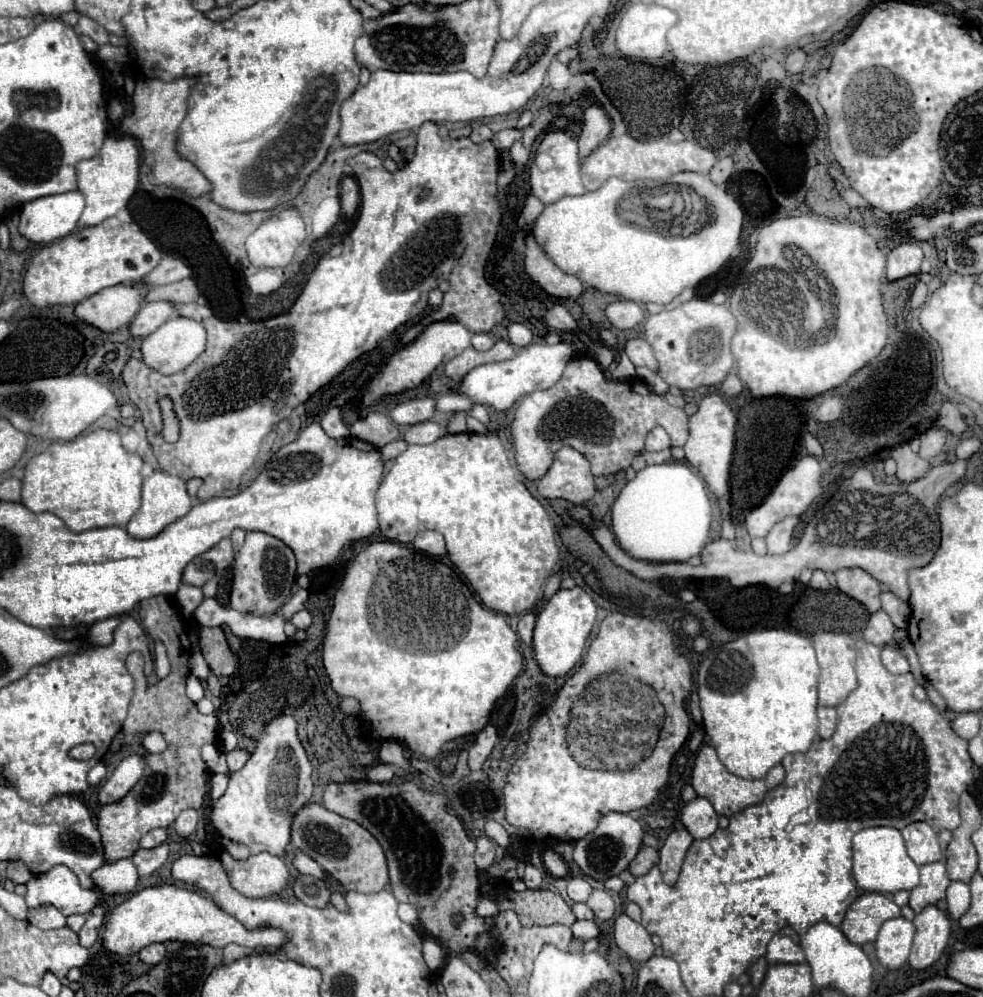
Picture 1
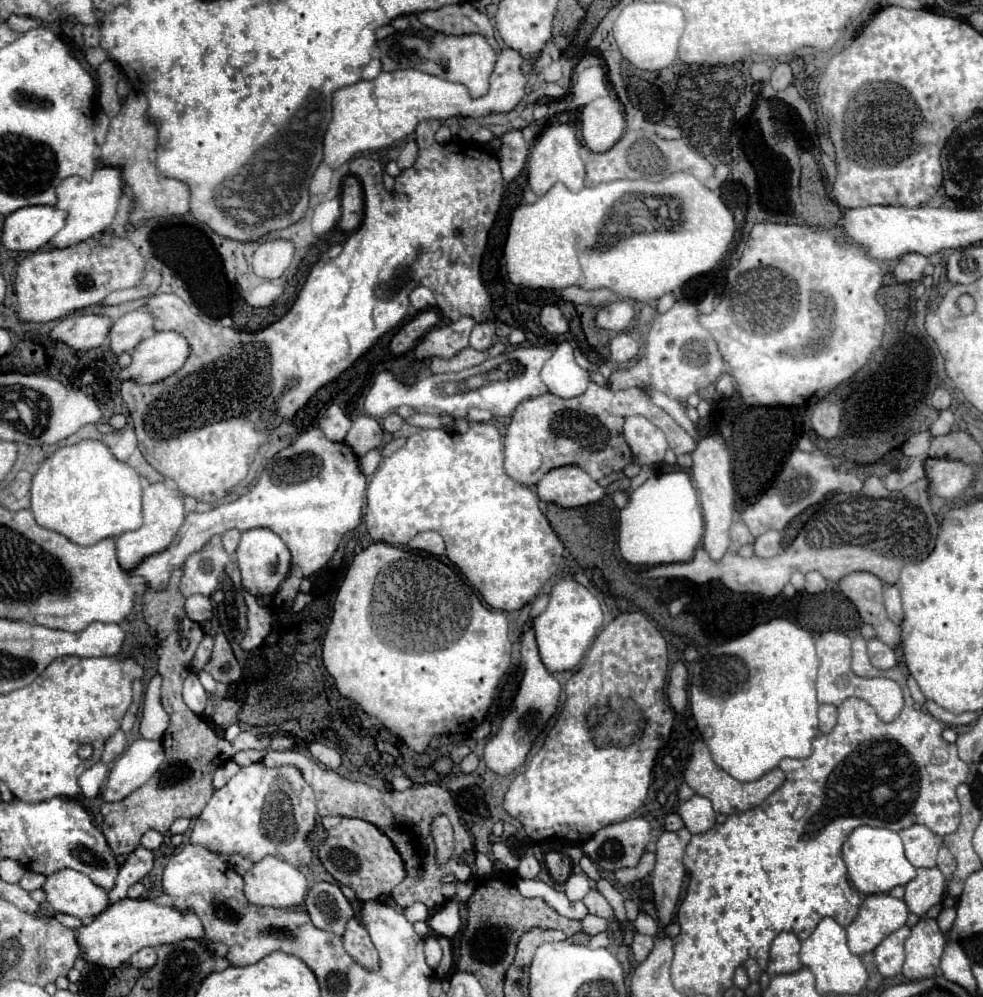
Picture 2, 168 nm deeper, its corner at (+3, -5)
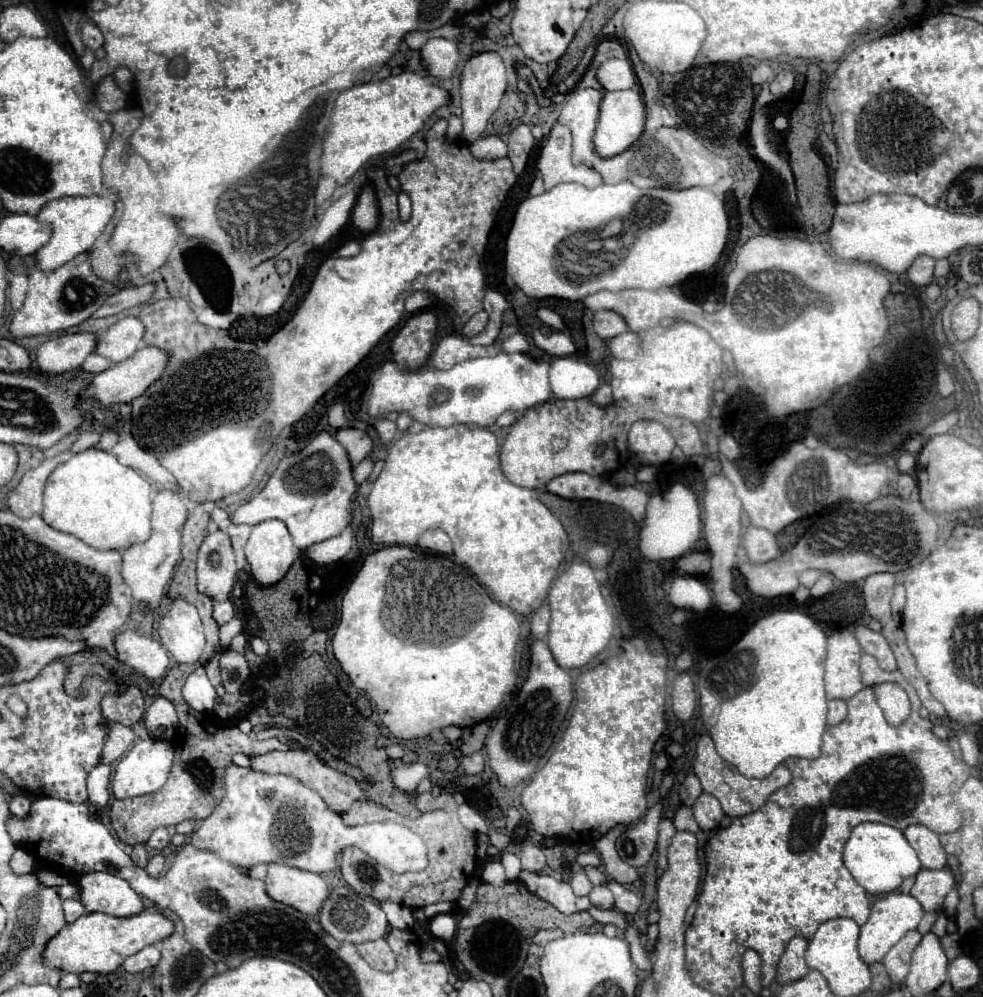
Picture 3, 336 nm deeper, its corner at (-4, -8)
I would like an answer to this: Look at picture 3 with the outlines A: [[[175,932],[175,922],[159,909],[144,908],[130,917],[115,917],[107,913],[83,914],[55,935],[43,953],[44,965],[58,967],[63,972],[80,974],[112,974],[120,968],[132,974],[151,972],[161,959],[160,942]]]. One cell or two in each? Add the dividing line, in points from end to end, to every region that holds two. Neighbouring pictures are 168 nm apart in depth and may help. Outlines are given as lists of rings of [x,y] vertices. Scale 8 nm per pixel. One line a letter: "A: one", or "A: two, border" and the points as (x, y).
A: two, border (158, 945), (156, 943), (148, 944), (131, 954), (122, 963), (122, 967)

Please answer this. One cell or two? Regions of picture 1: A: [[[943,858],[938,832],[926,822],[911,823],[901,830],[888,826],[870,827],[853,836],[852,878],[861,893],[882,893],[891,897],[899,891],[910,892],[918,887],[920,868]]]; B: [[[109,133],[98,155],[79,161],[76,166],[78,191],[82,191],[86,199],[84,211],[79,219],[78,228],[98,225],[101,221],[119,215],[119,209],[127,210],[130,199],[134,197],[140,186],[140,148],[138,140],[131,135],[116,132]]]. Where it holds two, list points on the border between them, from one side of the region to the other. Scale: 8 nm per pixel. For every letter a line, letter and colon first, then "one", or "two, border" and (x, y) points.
A: two, border (900, 830), (905, 850), (919, 868)
B: one

